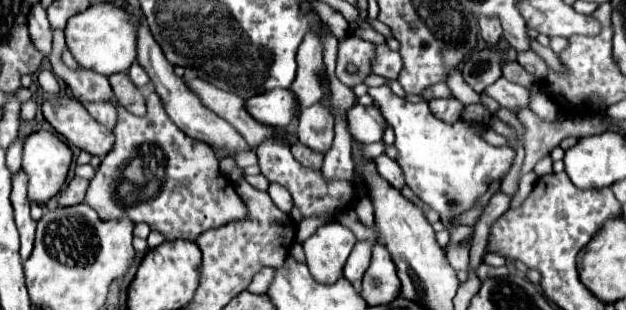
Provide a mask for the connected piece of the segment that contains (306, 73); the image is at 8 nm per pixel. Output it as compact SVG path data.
M305 34L299 52L297 52L297 78L291 86L295 92L299 104L313 106L323 96L319 74L323 72L323 48L321 48L321 36L317 34Z

